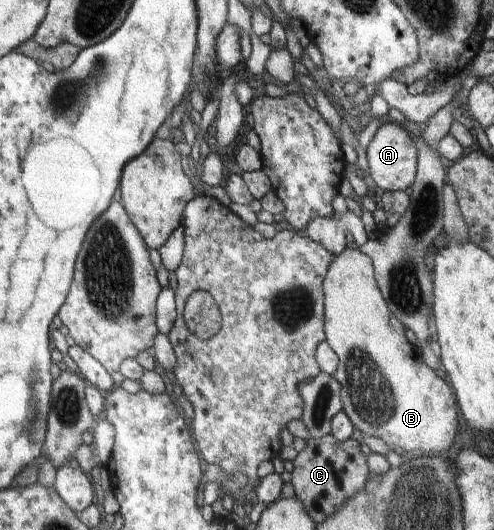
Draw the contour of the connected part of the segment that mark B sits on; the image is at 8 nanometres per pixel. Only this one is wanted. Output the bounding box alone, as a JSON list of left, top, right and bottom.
[323,247,458,456]

